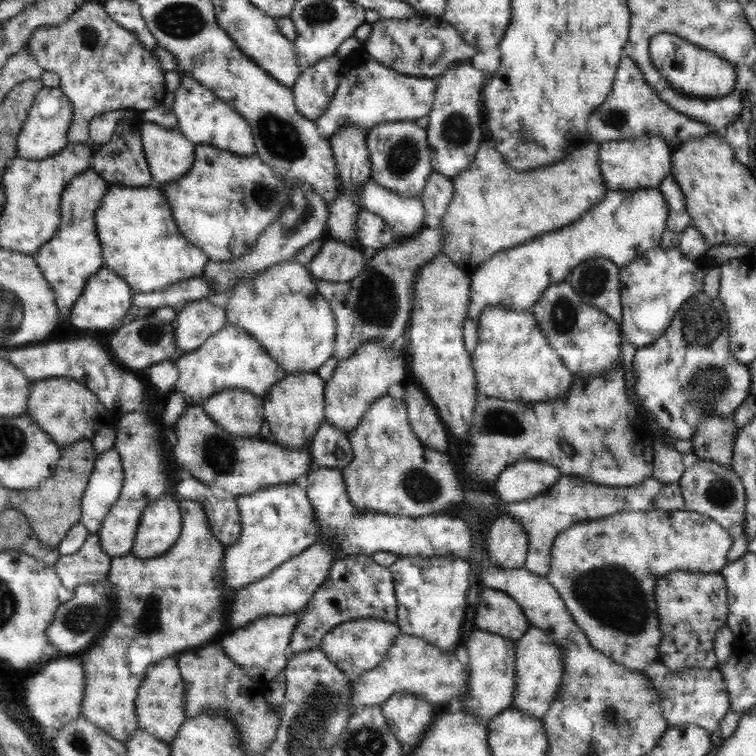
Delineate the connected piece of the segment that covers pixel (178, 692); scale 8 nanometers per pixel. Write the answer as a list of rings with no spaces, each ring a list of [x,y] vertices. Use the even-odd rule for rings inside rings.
[[[166,657],[149,664],[144,675],[135,701],[137,725],[159,742],[170,744],[187,720],[186,707],[184,707],[184,680],[176,664],[176,657]]]

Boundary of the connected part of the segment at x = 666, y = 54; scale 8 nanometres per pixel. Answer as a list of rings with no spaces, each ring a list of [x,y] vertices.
[[[658,33],[649,38],[649,57],[674,90],[694,98],[726,96],[734,90],[736,69],[732,63],[720,59],[712,52],[704,52],[702,47],[688,42],[675,34]]]

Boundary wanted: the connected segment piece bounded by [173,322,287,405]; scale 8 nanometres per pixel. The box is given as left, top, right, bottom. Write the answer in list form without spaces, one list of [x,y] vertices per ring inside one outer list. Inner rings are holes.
[[[230,322],[206,338],[196,350],[177,354],[173,361],[179,374],[173,392],[178,392],[187,405],[202,404],[212,394],[226,389],[242,389],[263,398],[287,375],[255,338]]]

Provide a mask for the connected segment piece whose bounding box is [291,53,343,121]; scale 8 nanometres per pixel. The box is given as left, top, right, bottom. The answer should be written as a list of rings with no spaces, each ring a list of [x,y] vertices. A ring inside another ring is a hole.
[[[335,53],[301,71],[291,89],[295,106],[302,116],[315,121],[325,112],[340,84],[342,65]]]

